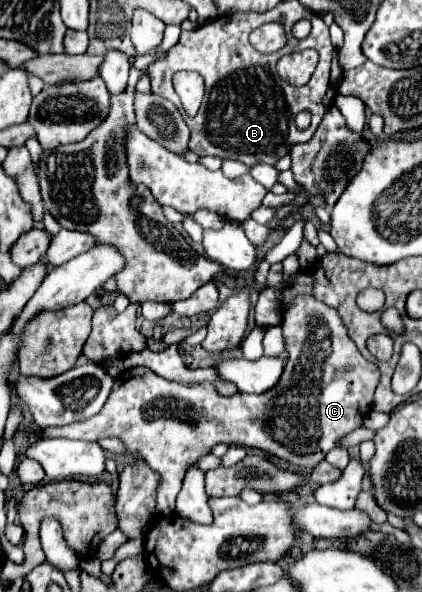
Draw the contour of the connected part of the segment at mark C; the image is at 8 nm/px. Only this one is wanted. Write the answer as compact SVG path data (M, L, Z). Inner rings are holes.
M299 270L291 282L281 282L273 288L283 308L283 338L285 350L289 352L289 358L287 352L279 354L279 358L287 362L285 372L273 390L265 394L235 394L239 390L235 390L231 382L219 380L213 368L187 368L173 346L163 352L143 350L129 354L123 360L125 368L131 370L125 370L117 378L109 400L97 416L61 428L47 428L43 438L91 442L119 438L129 452L141 454L147 464L161 474L157 514L173 514L177 498L177 514L199 524L213 524L213 512L209 508L209 496L205 494L205 472L199 466L189 466L209 454L215 444L223 442L263 450L287 462L293 470L313 470L325 460L329 450L339 446L343 436L363 426L365 416L371 412L373 394L379 384L377 364L361 356L355 342L349 338L339 312L319 302L313 296L313 286L313 274ZM199 382L211 382L215 388ZM215 390L233 396L221 396Z

